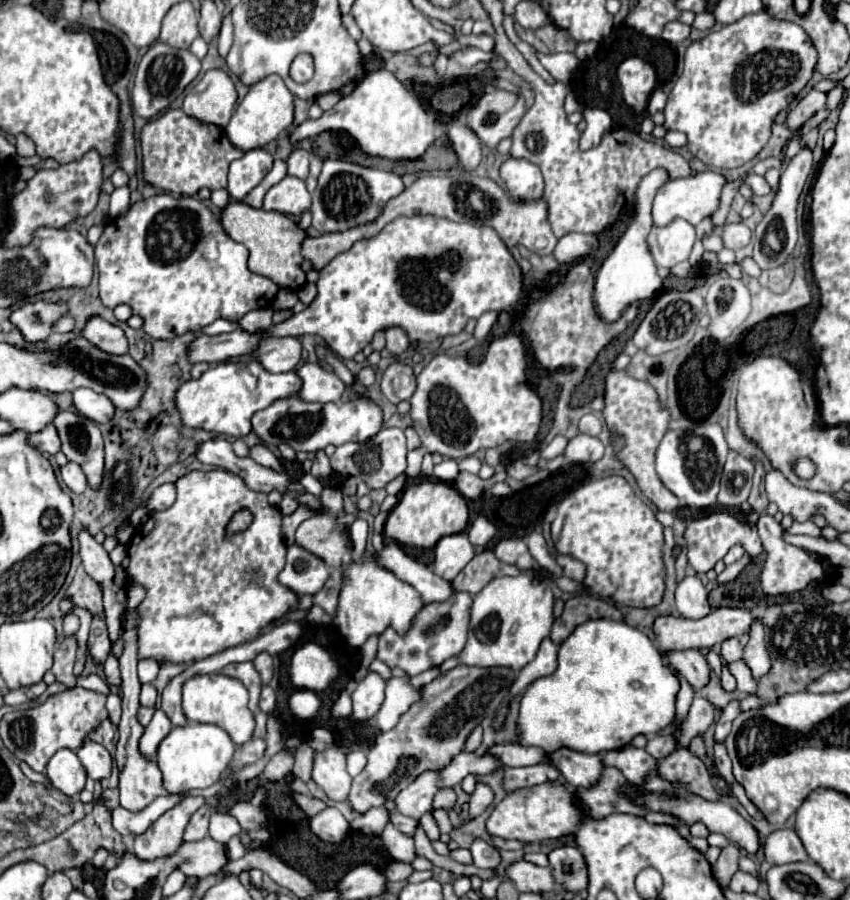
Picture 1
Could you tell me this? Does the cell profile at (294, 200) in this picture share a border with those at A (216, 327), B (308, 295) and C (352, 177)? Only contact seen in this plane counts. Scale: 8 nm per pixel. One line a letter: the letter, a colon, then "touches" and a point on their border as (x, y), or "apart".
A: apart
B: apart
C: touches (311, 201)

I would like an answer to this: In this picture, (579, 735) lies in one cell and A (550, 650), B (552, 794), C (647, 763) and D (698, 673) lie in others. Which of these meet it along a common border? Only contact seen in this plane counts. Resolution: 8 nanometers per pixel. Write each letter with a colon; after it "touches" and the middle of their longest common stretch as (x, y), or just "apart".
A: touches (546, 675)
B: apart
C: touches (613, 748)
D: touches (668, 665)

